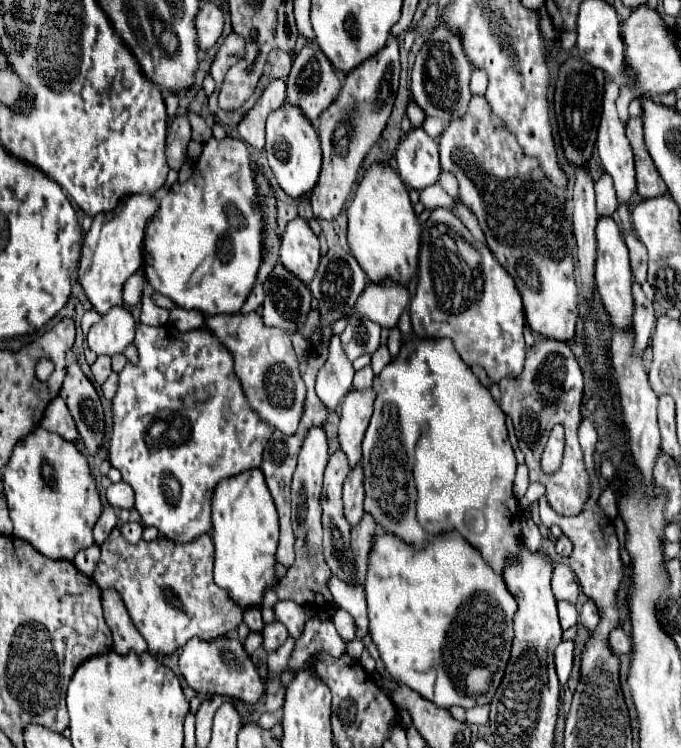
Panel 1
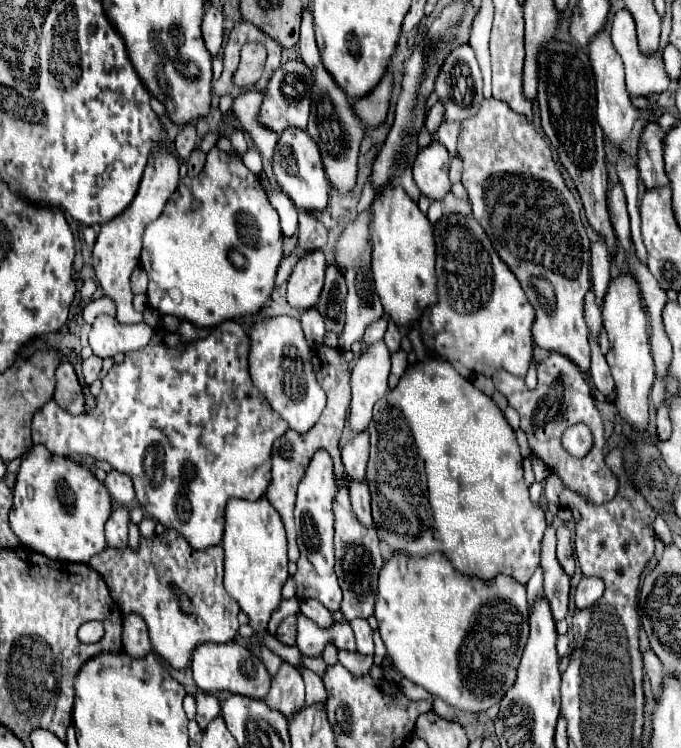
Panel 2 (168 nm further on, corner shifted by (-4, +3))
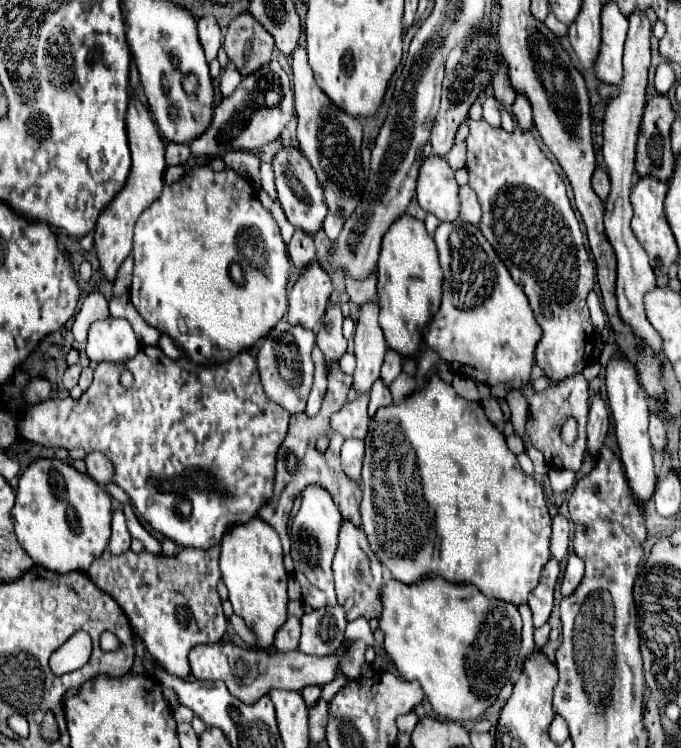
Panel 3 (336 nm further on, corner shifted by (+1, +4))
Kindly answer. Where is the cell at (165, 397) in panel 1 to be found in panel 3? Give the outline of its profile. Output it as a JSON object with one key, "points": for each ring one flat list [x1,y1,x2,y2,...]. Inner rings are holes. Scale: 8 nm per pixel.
{"points":[[142,345,138,349,138,353,122,363,100,363,94,371,94,381,92,385,82,393,80,399,50,399,50,401,42,401,38,405,30,405,24,413,24,417,20,419,20,433,26,441,34,441,42,447,48,449,84,449,86,453,98,451,102,455,106,455,116,469,116,485,122,487,128,497,132,499,132,505,138,509,138,513,164,537,172,539,176,545,180,547,196,547,196,549,210,549,214,545,218,545,222,541,222,535,226,533,226,529,234,523,246,523,248,519,252,519,262,501,266,501,272,495,272,485,274,485,274,465,276,465,276,453,278,453,278,445,282,443,282,437,286,435,288,429,288,419,290,413,286,413,286,409,282,409,280,405,272,403,266,393,262,391,260,379,258,379,258,367,256,367,256,359,248,353,248,351,240,351,236,357,224,361,224,363,194,363,192,359,170,359,162,353,162,349,152,347,152,345],[122,373,132,373,134,381,130,387,124,387,120,377]]}

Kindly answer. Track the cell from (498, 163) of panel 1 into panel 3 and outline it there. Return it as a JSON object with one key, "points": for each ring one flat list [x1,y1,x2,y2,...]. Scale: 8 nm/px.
{"points":[[486,119,468,121,470,135,466,139,468,147,468,175,470,187,476,191,482,205,482,219,478,223,482,235,500,255,502,263,508,267,512,279,522,285,528,303,534,311,536,321,542,327,542,339,536,345,536,363,546,371,546,375,556,383,560,379,582,373,582,369,594,357,594,327,586,307,586,295,594,287,594,265,586,253,580,223,570,207,566,195,566,183,556,173,552,161,542,153,532,133,522,131,518,125,512,133,502,127,492,127]]}

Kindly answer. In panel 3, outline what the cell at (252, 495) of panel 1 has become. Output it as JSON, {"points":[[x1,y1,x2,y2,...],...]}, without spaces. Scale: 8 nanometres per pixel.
{"points":[[252,517,248,523,234,525,222,537,222,555,219,559,222,581,228,587,230,603,234,613,240,615,246,625,258,635,258,645,264,649,272,645,274,633,284,625,288,613,288,595,286,595,286,569,282,563,282,547,278,533,272,525,260,517]]}

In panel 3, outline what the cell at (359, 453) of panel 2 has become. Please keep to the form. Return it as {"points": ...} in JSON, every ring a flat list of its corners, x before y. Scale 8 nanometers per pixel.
{"points":[[368,393,346,403,336,415,330,417,330,427,344,439,364,439,368,431]]}

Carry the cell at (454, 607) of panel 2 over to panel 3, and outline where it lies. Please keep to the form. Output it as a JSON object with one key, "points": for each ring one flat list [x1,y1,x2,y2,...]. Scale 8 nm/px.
{"points":[[422,577,412,585,392,579,382,587,380,603,382,615,378,623,384,633,384,647,400,675,406,681,418,681,422,685,426,699,440,717,450,721,480,719,504,687,502,675,510,663,508,649,520,647,522,619,518,607,508,601,482,595,476,585,448,583,442,577]]}

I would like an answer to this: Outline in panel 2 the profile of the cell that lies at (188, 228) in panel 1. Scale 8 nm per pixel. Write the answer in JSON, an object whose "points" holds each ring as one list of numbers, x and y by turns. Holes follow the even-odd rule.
{"points":[[213,148,207,154,203,172,197,178,181,180,175,194,167,200,163,214,145,228,141,266,149,276,147,306,157,310,161,316,169,314,199,328,213,328,225,320,255,316,271,300,281,260,283,242,279,216,267,202,259,176,247,170,239,158],[231,252,239,252,247,258,247,266,243,270,233,266,229,258]]}

